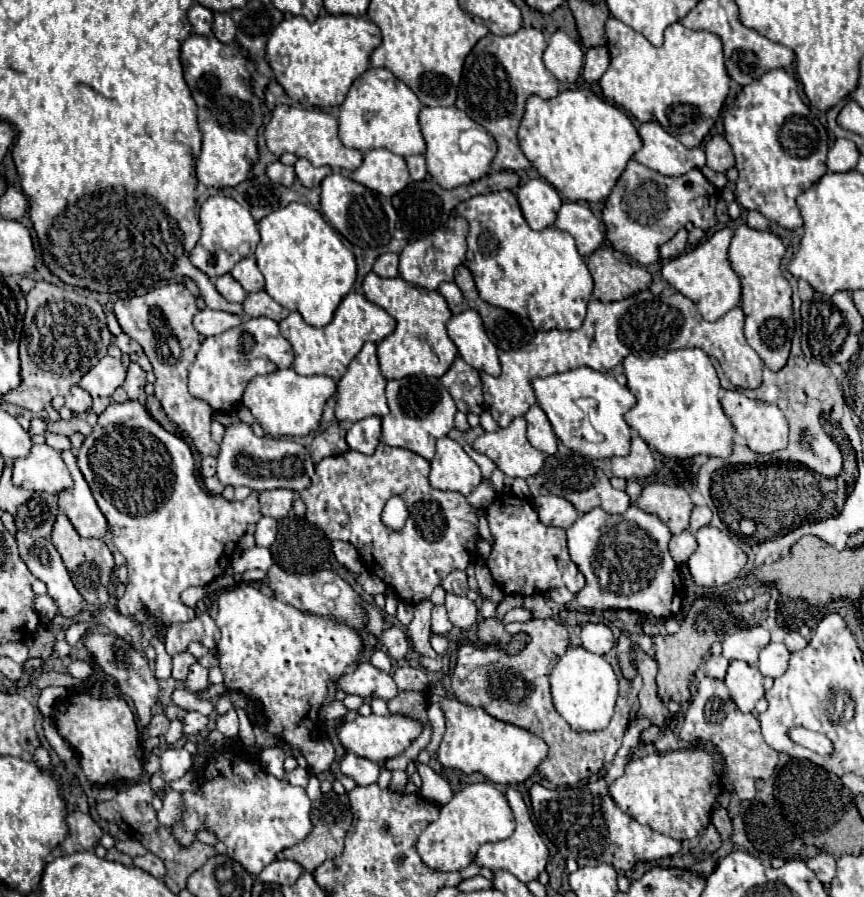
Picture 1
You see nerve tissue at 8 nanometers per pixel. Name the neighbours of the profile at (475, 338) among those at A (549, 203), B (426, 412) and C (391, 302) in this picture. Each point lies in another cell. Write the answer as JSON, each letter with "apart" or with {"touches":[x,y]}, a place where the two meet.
{"A":"apart","B":"apart","C":{"touches":[450,337]}}

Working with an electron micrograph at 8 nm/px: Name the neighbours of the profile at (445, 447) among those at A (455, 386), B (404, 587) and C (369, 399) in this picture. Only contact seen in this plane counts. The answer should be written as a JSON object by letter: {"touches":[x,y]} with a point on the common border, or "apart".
{"A":"apart","B":{"touches":[441,489]},"C":"apart"}

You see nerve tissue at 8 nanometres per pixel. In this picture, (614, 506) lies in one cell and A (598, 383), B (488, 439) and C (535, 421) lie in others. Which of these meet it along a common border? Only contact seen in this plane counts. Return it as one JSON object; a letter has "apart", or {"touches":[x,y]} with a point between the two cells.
{"A":{"touches":[575,451]},"B":{"touches":[544,464]},"C":{"touches":[555,453]}}

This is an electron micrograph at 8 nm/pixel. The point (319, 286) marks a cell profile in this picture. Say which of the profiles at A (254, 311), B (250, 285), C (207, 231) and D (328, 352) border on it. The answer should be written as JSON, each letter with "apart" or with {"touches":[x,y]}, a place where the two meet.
{"A":{"touches":[276,301]},"B":{"touches":[260,271]},"C":{"touches":[259,233]},"D":{"touches":[327,323]}}

